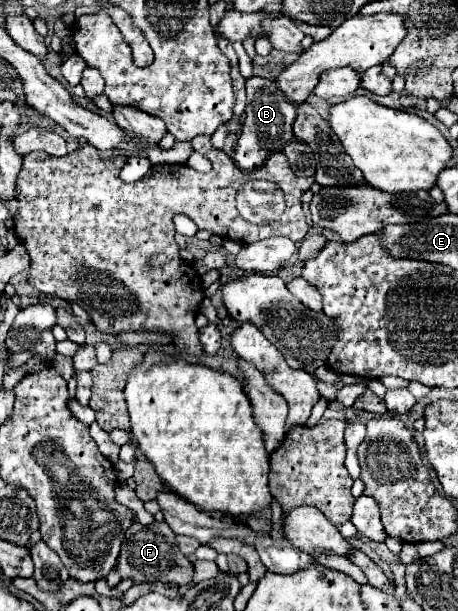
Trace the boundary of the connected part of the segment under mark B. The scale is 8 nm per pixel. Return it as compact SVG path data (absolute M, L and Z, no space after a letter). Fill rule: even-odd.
M252 77L246 81L246 95L248 101L240 127L238 147L234 149L234 161L242 171L254 171L268 159L270 153L282 151L284 145L294 137L292 125L296 119L296 107L284 99L282 91L278 91L274 81L262 77Z

